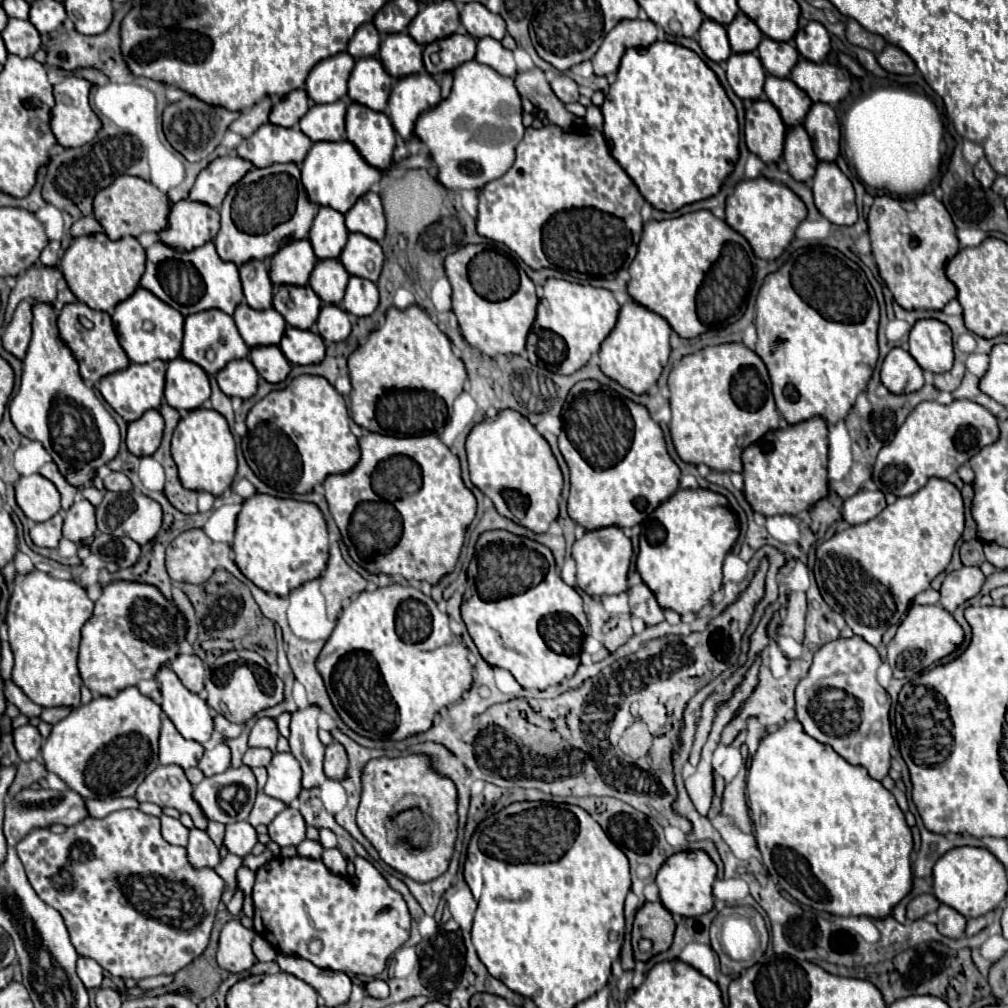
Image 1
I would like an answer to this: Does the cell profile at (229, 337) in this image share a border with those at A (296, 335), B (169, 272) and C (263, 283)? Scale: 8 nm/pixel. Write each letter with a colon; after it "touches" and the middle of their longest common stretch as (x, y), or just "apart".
A: apart
B: touches (209, 309)
C: apart

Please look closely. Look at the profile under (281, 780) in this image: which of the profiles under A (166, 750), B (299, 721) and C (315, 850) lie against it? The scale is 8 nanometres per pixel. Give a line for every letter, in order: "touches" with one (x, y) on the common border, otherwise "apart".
A: apart
B: touches (300, 767)
C: apart

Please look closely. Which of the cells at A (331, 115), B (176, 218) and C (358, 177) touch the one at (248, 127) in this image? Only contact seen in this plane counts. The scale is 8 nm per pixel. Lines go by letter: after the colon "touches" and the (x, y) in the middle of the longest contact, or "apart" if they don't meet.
A: apart
B: apart
C: apart

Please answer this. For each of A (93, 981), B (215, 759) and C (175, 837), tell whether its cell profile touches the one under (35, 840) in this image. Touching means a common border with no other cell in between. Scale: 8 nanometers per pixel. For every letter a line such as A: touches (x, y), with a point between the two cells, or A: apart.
A: touches (92, 959)
B: apart
C: touches (166, 839)

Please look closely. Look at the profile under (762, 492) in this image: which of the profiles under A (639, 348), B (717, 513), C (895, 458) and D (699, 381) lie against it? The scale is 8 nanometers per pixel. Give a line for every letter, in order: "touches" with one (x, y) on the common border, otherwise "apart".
A: apart
B: apart
C: apart
D: touches (752, 443)

